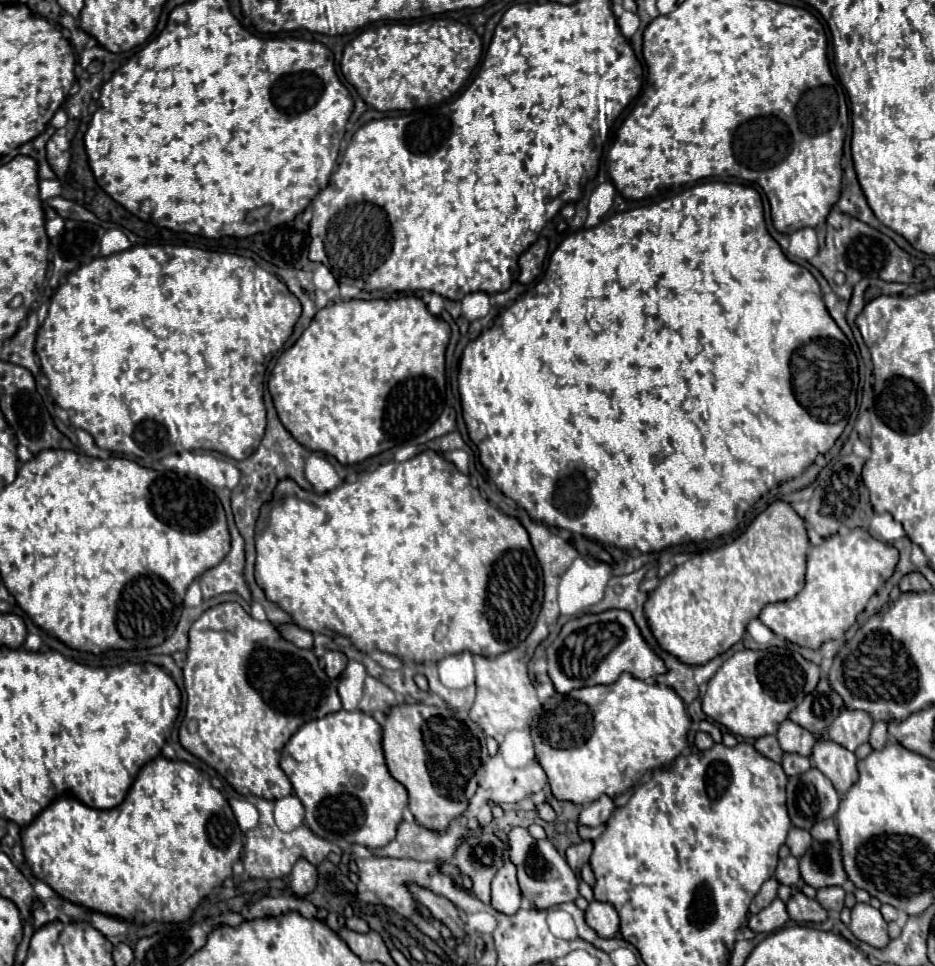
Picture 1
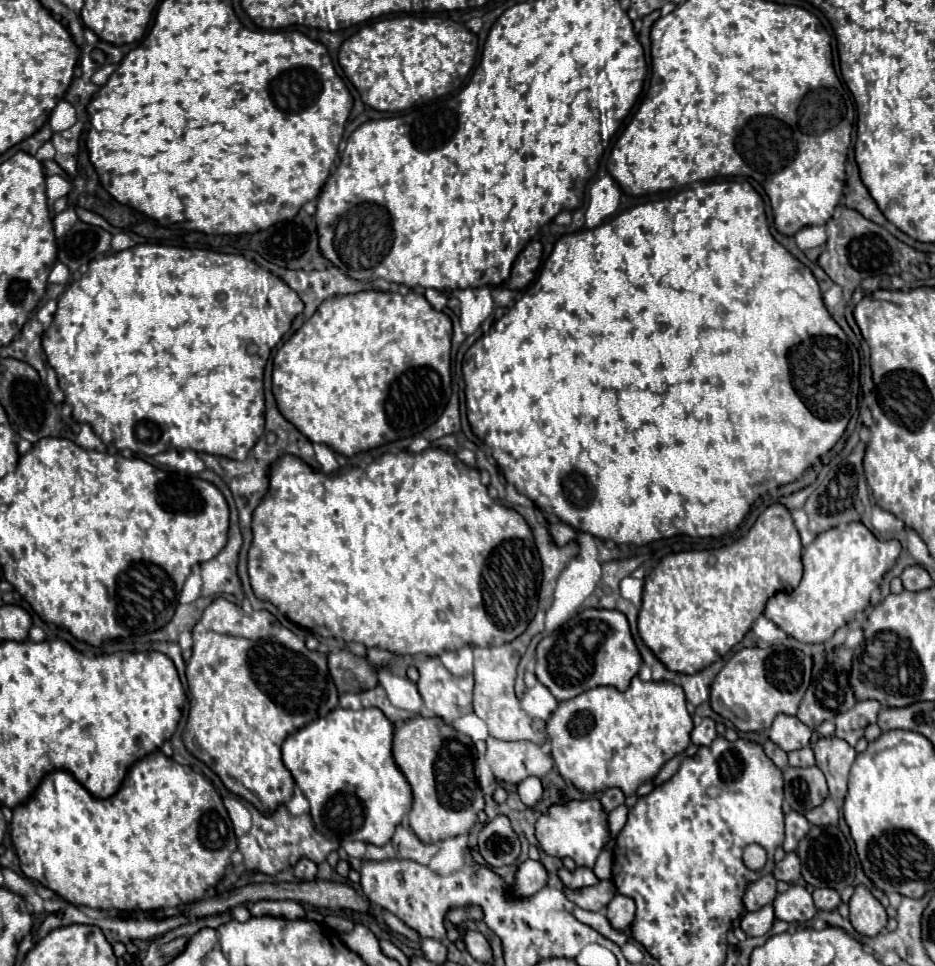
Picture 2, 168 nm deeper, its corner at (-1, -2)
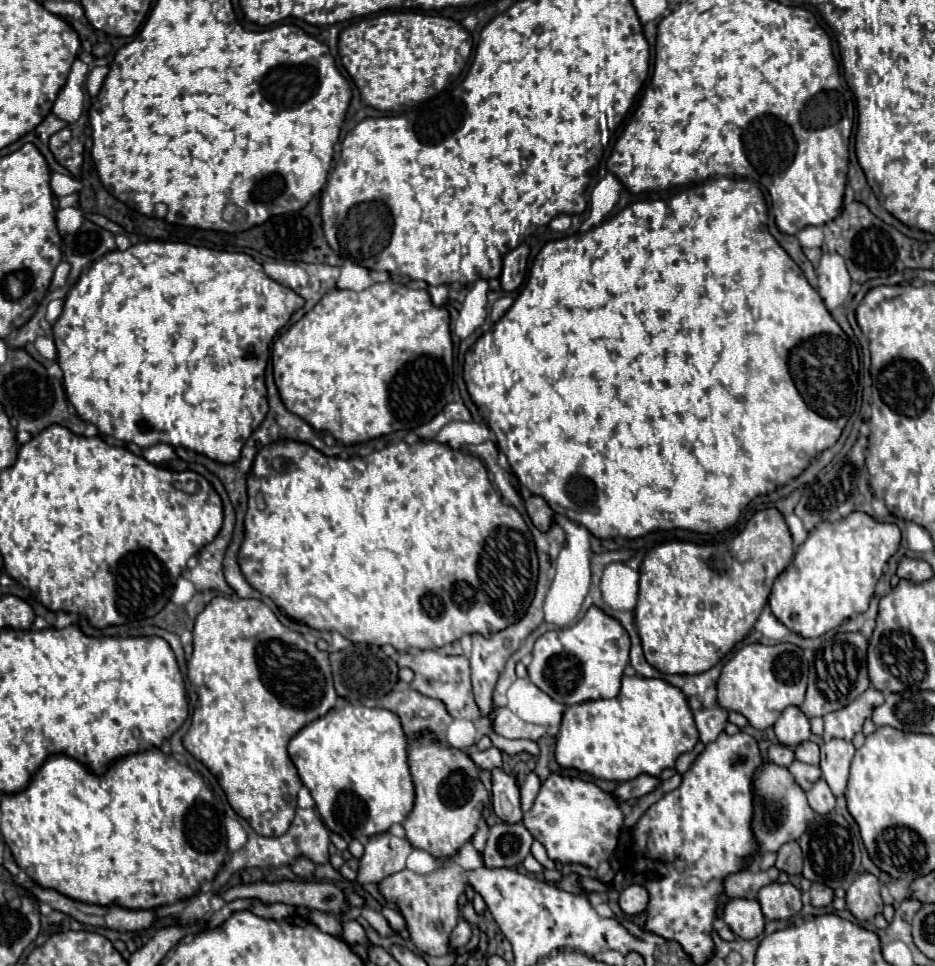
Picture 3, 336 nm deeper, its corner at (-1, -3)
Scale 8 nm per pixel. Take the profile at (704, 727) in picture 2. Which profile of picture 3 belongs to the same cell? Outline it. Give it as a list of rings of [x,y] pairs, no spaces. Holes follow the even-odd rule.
[[[718,705],[714,709],[698,709],[694,711],[694,721],[700,733],[702,743],[712,743],[726,725],[726,711],[720,709]]]

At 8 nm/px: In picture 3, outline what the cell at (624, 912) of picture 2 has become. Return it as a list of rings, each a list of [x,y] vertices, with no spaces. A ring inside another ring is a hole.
[[[628,885],[622,893],[620,893],[620,899],[618,899],[618,905],[620,909],[626,913],[626,915],[638,915],[646,909],[648,905],[648,893],[642,885]]]

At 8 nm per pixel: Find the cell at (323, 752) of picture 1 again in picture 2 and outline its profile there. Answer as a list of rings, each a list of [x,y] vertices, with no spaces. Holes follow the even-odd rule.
[[[334,708],[324,718],[318,718],[304,726],[302,730],[290,734],[282,744],[282,760],[292,772],[298,788],[310,802],[310,816],[316,830],[334,842],[360,840],[376,846],[384,846],[396,826],[402,822],[404,814],[412,808],[412,790],[404,774],[392,756],[394,726],[378,708],[346,710]]]

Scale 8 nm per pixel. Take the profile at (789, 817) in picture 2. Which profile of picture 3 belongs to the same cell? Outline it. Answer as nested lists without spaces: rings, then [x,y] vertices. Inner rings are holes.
[[[764,761],[758,777],[754,779],[754,821],[752,831],[760,843],[760,851],[778,851],[784,843],[798,841],[806,831],[814,811],[806,801],[806,793],[794,783],[794,777],[786,767],[778,767],[774,763]]]

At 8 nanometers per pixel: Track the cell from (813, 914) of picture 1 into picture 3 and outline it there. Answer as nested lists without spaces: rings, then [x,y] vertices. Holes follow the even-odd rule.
[[[770,883],[758,893],[758,903],[768,921],[790,919],[802,909],[802,891],[792,883]]]

